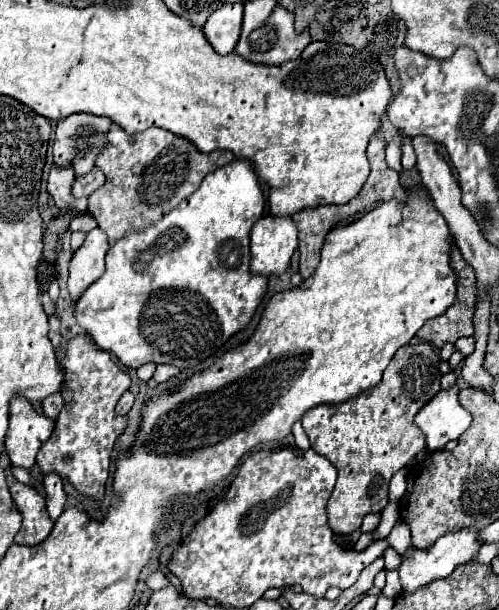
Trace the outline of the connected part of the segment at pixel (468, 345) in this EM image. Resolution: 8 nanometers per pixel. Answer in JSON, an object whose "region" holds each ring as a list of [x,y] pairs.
{"region":[[[463,337],[455,343],[455,349],[463,353],[463,357],[469,357],[475,351],[475,337]]]}

